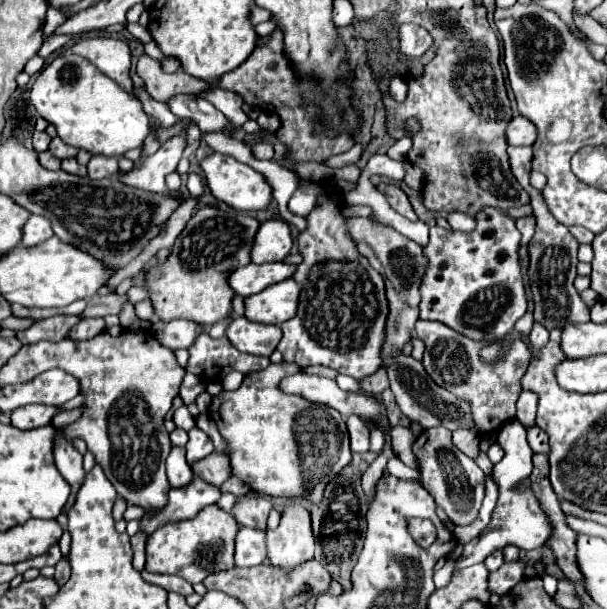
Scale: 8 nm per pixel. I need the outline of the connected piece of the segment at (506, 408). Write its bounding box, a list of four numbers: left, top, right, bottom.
[415,321,529,437]

